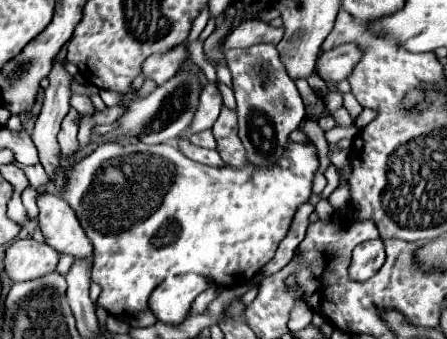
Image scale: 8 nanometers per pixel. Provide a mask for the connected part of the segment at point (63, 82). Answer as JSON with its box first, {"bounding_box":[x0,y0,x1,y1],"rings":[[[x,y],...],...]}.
{"bounding_box":[31,55,73,179],"rings":[[[61,55],[53,59],[53,69],[47,75],[49,87],[45,89],[43,107],[41,107],[41,113],[37,115],[35,129],[31,133],[31,139],[39,151],[41,165],[49,179],[53,179],[57,169],[61,167],[57,133],[61,129],[63,117],[69,111],[69,99],[71,99],[73,77],[67,73],[65,63],[67,59],[61,59]]]}

